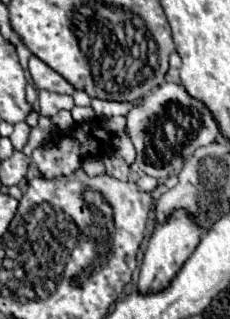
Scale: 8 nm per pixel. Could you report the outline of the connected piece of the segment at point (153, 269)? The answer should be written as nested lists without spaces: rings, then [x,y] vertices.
[[[174,212],[170,220],[166,220],[164,224],[158,224],[148,242],[148,250],[144,252],[138,290],[142,294],[154,294],[164,290],[174,280],[182,264],[190,258],[190,252],[194,252],[194,248],[198,246],[198,240],[200,240],[200,228],[190,220],[190,216],[186,216],[186,212]]]

